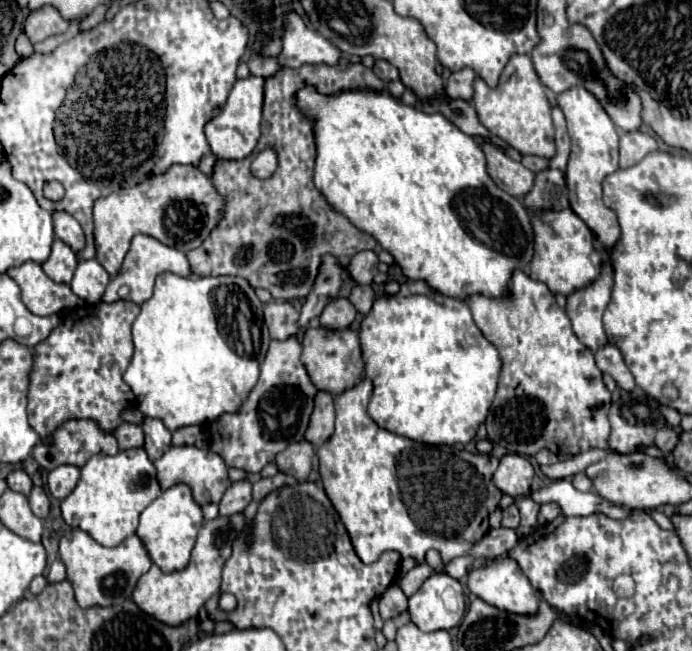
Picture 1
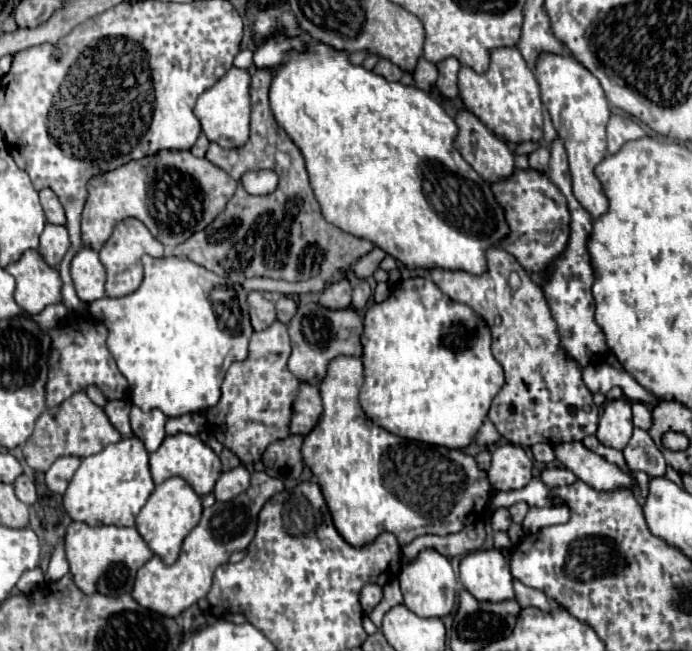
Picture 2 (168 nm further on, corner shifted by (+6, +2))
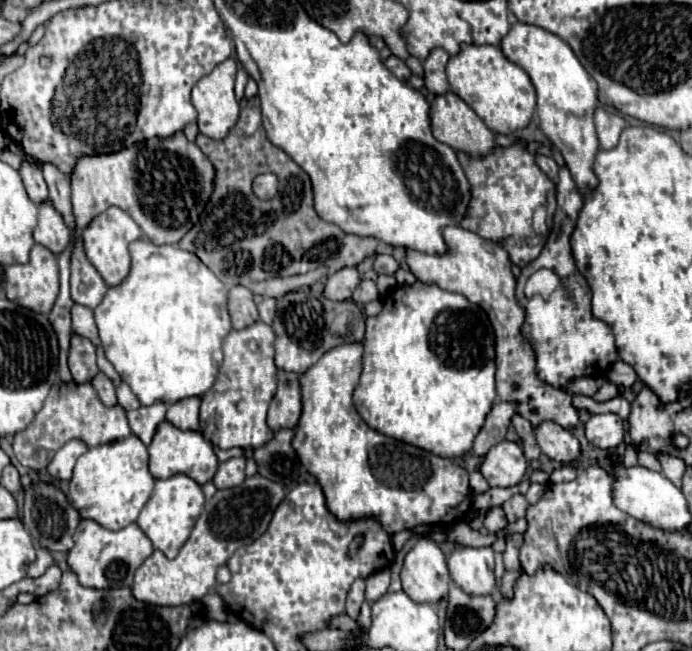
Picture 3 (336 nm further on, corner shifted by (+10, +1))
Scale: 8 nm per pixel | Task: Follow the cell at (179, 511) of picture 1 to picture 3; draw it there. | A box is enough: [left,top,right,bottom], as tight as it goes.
[136,474,204,558]

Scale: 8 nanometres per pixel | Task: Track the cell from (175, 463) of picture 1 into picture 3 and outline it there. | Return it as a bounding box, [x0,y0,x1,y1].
[148,420,218,484]

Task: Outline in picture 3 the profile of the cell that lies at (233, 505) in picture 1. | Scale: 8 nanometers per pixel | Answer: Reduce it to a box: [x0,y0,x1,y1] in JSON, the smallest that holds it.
[212,456,246,488]

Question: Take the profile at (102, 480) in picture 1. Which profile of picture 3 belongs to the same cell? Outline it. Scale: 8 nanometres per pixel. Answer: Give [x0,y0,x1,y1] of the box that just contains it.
[68,434,154,530]

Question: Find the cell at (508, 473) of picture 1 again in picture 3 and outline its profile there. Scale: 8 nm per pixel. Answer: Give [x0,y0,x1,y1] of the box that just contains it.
[480,440,528,488]

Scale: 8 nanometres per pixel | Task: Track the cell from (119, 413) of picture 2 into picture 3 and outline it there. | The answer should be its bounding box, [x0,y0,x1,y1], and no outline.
[92,372,116,406]

